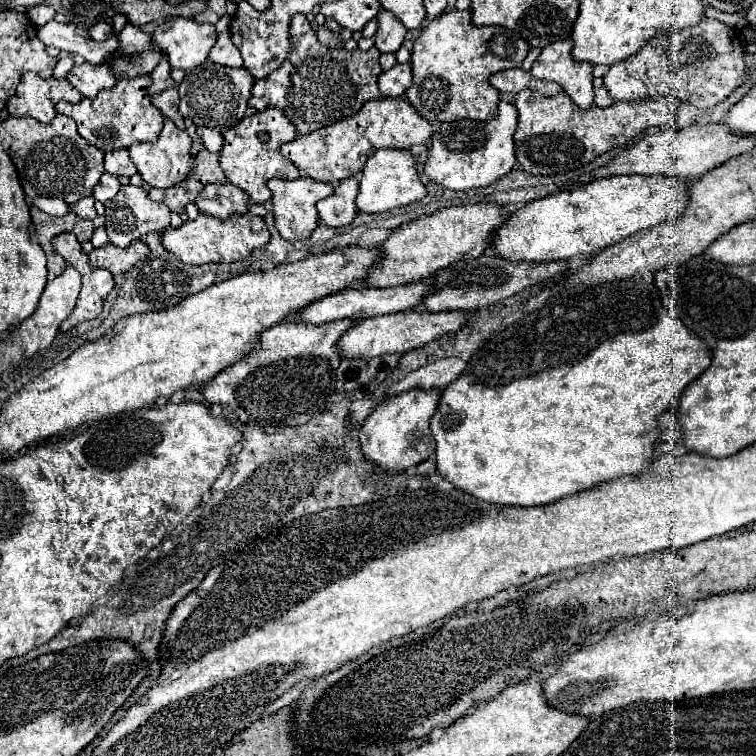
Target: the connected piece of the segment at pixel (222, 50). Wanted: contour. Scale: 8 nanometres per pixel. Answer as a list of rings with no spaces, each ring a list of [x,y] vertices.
[[[228,32],[218,34],[218,40],[214,44],[214,48],[210,50],[208,56],[212,62],[218,62],[222,66],[230,66],[230,68],[242,68],[242,58],[240,52],[236,50],[236,46],[232,44],[232,40],[228,38]]]

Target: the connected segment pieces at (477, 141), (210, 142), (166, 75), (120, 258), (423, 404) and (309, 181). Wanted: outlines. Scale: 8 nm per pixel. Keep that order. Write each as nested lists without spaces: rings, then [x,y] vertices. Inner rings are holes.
[[[500,100],[498,116],[494,120],[458,120],[444,122],[432,134],[432,146],[424,172],[440,186],[450,190],[472,190],[490,186],[498,178],[506,176],[514,164],[514,132],[516,132],[516,108],[508,100]]]
[[[198,128],[198,136],[204,142],[204,148],[208,152],[220,152],[222,150],[222,134],[216,128]]]
[[[162,58],[160,64],[154,68],[154,72],[150,74],[152,78],[152,86],[148,88],[148,94],[158,94],[166,88],[172,88],[174,86],[174,80],[170,78],[170,64],[168,64],[168,58]]]
[[[142,240],[132,242],[128,248],[116,248],[112,244],[106,244],[102,248],[94,248],[88,256],[92,266],[96,268],[106,268],[112,274],[124,274],[128,272],[138,260],[148,256],[150,250]]]
[[[414,388],[378,404],[360,428],[362,452],[366,458],[372,460],[382,472],[404,472],[406,468],[428,460],[436,450],[436,442],[430,432],[430,418],[438,410],[440,394],[440,388]]]
[[[298,176],[296,180],[272,180],[268,182],[272,190],[272,212],[276,218],[276,228],[284,240],[308,240],[318,226],[316,202],[328,198],[334,192],[334,186],[328,182],[318,182],[308,176]]]

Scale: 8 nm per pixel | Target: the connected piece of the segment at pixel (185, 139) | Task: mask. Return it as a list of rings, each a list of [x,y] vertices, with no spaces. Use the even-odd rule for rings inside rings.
[[[164,122],[164,128],[162,132],[158,134],[158,140],[156,142],[138,142],[138,144],[132,144],[128,148],[130,152],[130,158],[134,160],[140,176],[144,178],[146,184],[154,186],[154,188],[172,188],[176,186],[178,182],[182,182],[194,168],[194,158],[190,156],[190,136],[176,128],[174,122]]]

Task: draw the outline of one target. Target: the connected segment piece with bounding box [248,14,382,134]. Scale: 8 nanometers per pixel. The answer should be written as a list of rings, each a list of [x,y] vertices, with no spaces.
[[[298,14],[292,20],[290,34],[294,44],[292,58],[288,58],[288,62],[284,62],[284,66],[280,66],[280,70],[272,72],[268,78],[254,82],[248,102],[252,108],[258,112],[266,110],[268,106],[280,108],[296,124],[298,134],[308,134],[342,118],[354,116],[364,106],[364,102],[380,98],[376,84],[378,76],[382,74],[378,48],[372,46],[366,52],[358,50],[358,56],[356,52],[344,48],[330,50],[318,42],[316,32],[304,14]]]

